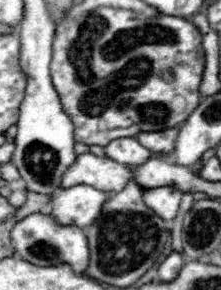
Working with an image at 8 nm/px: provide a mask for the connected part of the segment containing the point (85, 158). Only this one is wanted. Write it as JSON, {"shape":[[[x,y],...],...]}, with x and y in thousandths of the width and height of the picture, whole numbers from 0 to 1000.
{"shape":[[[412,528],[348,534],[330,576],[294,590],[276,610],[276,645],[330,645],[330,638],[412,638],[475,666],[520,666],[566,645],[566,631],[593,617],[593,583],[493,548],[493,541],[430,541]]]}

